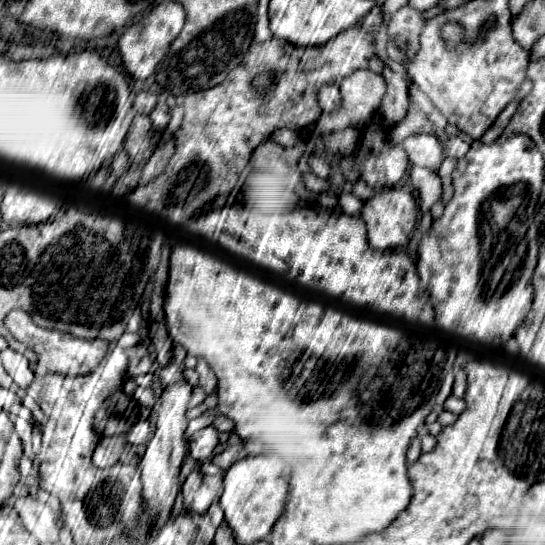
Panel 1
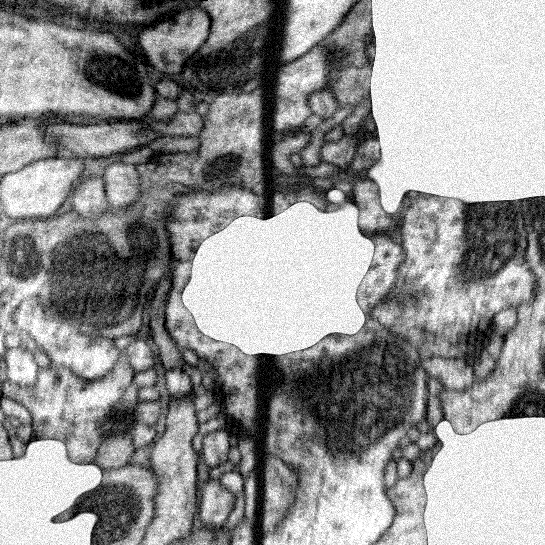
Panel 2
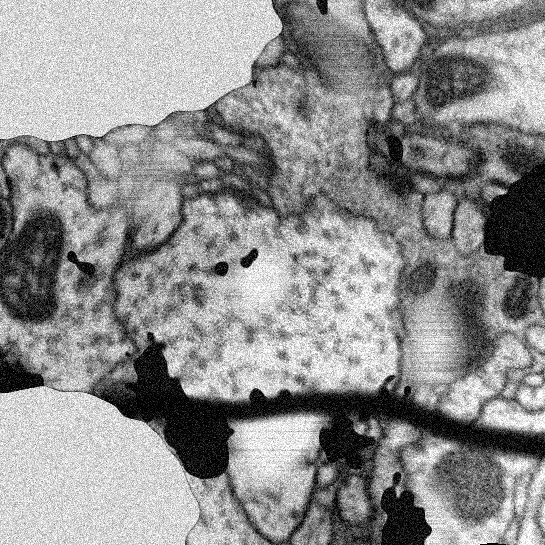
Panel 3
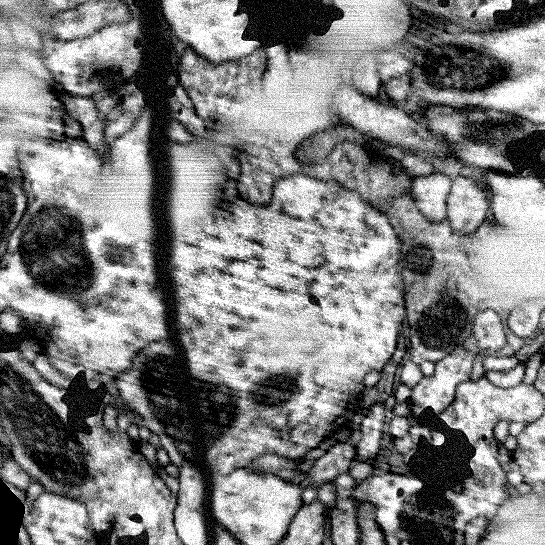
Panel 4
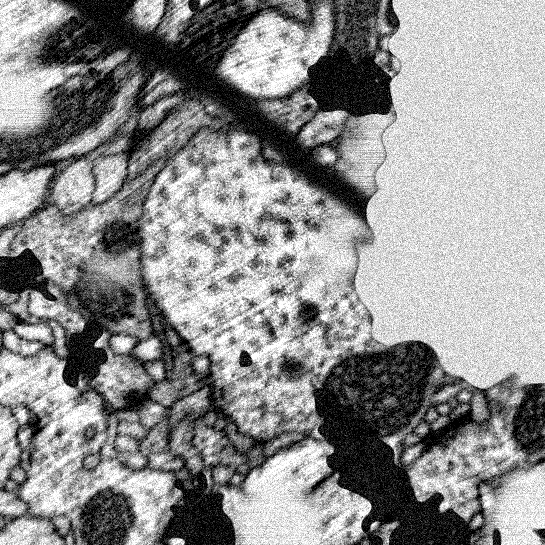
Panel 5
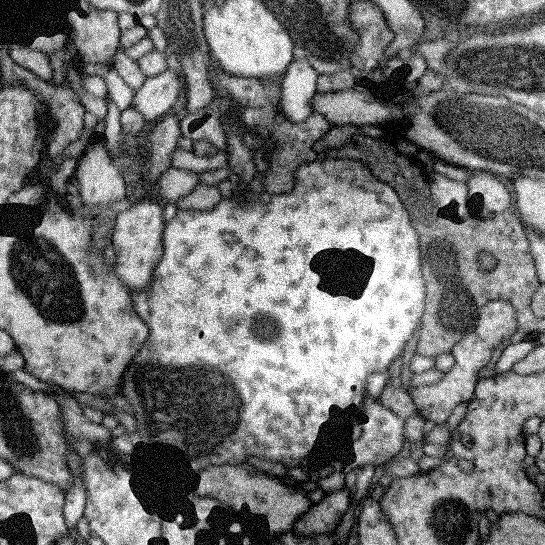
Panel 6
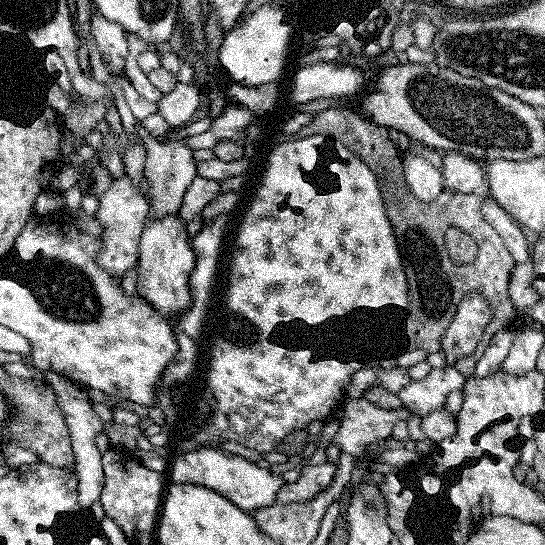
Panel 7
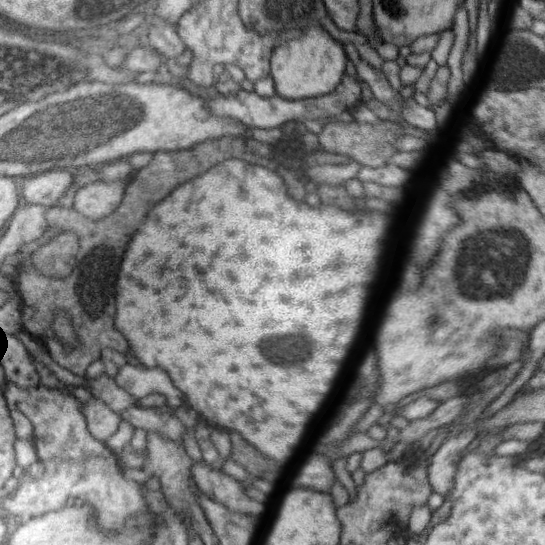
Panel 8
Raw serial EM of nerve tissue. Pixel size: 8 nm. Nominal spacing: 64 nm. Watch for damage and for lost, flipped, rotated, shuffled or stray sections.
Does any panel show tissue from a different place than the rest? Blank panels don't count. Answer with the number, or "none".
none

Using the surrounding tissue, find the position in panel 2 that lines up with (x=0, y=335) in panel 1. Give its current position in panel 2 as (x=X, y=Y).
(x=9, y=334)

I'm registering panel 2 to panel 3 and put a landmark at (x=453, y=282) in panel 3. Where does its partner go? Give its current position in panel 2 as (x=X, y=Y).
(x=99, y=240)

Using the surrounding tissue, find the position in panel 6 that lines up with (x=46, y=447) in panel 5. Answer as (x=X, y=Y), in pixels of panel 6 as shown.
(x=510, y=453)

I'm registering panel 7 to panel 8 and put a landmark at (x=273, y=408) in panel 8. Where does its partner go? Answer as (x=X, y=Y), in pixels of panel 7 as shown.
(x=258, y=392)

